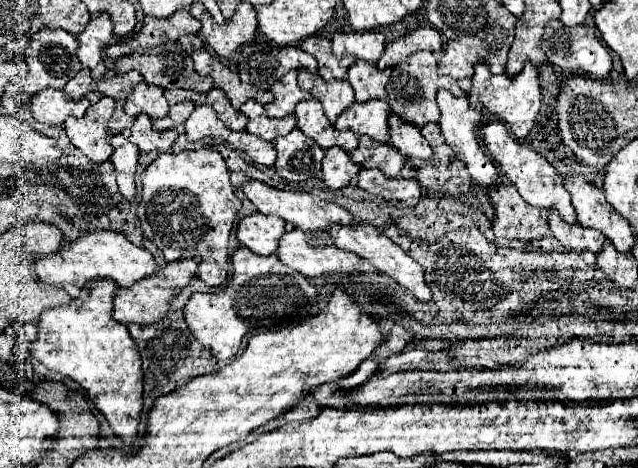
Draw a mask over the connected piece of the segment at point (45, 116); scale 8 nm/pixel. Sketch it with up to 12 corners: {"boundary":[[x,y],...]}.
{"boundary":[[44,88],[30,96],[34,122],[62,128],[84,114],[90,100],[72,100],[64,90]]}

